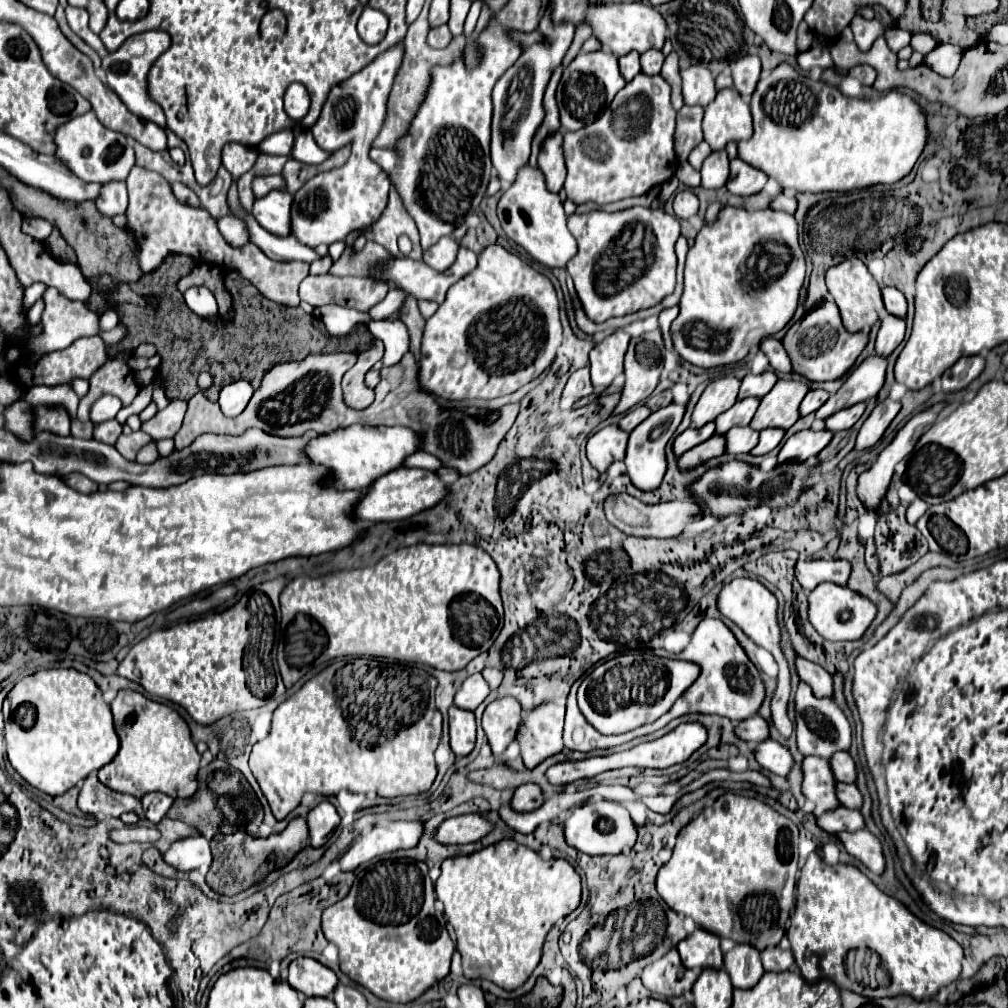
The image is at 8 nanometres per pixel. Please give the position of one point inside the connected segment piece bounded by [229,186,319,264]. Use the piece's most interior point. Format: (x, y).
(276, 247)

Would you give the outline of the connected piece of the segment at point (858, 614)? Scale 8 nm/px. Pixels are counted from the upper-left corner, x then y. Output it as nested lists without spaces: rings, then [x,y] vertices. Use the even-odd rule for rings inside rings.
[[[821,582],[807,594],[809,600],[809,622],[825,640],[859,640],[875,618],[875,604],[861,594],[849,590],[847,586],[837,586],[831,582]]]

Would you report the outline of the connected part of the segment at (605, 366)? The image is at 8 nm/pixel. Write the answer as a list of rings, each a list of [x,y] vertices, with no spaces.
[[[617,330],[591,350],[591,382],[595,388],[607,388],[615,376],[623,374],[627,342],[629,334]]]

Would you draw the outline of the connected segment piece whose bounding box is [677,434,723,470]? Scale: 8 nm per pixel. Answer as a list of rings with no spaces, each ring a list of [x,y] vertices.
[[[715,434],[707,442],[691,448],[683,456],[679,456],[677,466],[679,466],[679,470],[693,470],[699,464],[703,464],[703,462],[707,462],[711,458],[717,458],[721,454],[723,454],[723,436]]]

